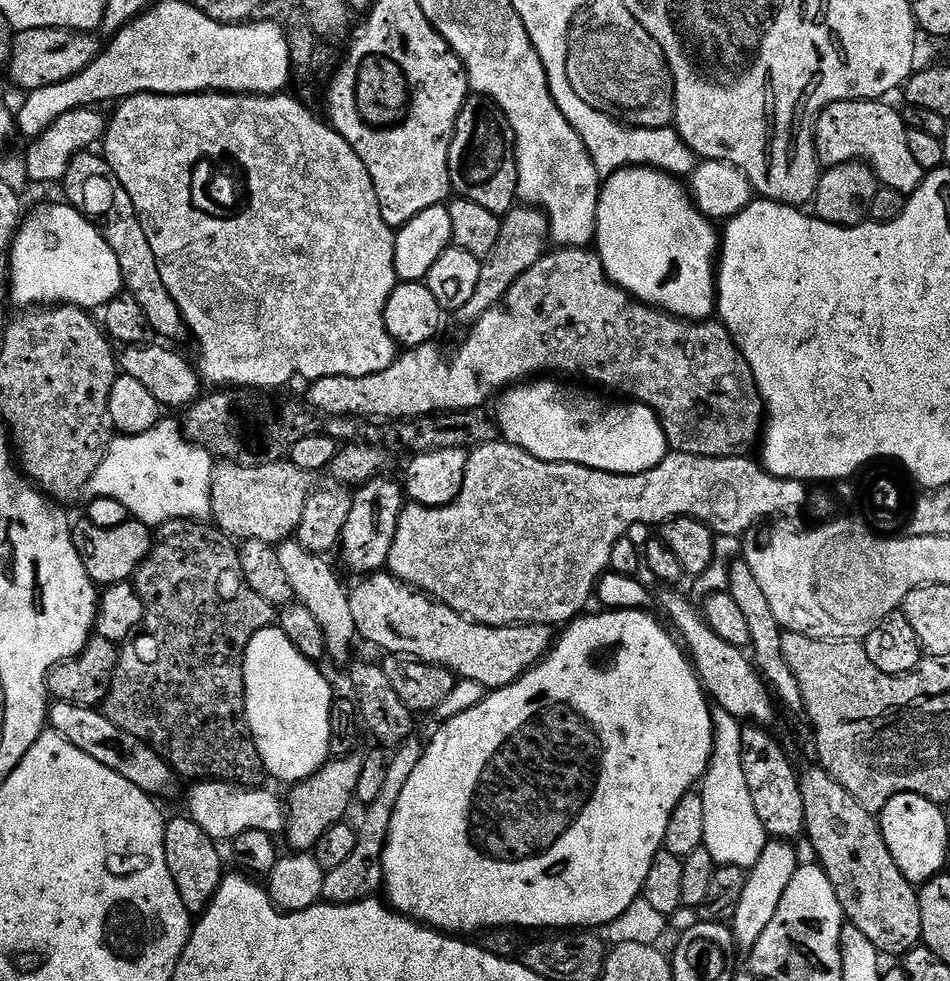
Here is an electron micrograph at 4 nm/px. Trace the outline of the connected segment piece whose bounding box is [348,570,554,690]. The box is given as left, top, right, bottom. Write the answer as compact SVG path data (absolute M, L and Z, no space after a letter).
M381 570L368 575L356 585L351 585L348 597L350 611L354 614L354 626L359 639L369 640L377 644L388 654L397 656L412 656L427 664L437 664L455 672L461 680L478 682L485 690L495 690L510 686L519 676L525 676L535 664L540 663L548 655L554 643L554 628L550 624L507 624L495 628L489 624L473 624L467 616L460 616L450 606L440 604L431 596L414 590L409 584L404 584L398 577Z

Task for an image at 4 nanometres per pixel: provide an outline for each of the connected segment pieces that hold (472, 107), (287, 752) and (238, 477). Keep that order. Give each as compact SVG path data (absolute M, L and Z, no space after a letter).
M469 95L458 114L448 159L452 192L459 199L478 202L501 218L517 203L516 136L506 114L488 96Z
M279 626L263 628L250 638L250 646L246 646L244 651L244 715L248 718L248 730L252 733L252 738L256 742L256 749L264 763L265 773L276 780L285 780L288 786L299 784L300 781L310 778L317 772L322 765L328 763L330 759L330 714L332 713L332 702L334 693L332 693L332 684L326 677L320 673L321 665L314 660L308 660L294 647L294 642L286 638L286 634Z
M220 462L212 470L211 519L236 542L257 540L279 546L297 535L303 507L314 489L313 477L290 462L266 466L238 466Z

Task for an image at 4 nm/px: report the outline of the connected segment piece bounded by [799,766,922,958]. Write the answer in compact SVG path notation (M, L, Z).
M813 766L805 772L801 771L799 782L802 803L805 807L806 836L812 839L812 848L817 856L815 859L830 878L845 919L856 929L861 930L883 955L897 956L897 958L908 955L921 943L922 918L918 905L919 893L891 857L890 850L882 838L879 819L868 812L866 806L862 806L858 798L850 794L850 790L834 782L834 778L822 767Z

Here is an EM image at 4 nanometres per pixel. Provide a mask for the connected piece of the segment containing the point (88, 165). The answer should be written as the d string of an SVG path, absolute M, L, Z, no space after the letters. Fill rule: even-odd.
M92 150L77 152L64 175L63 188L68 195L65 196L67 203L103 231L106 246L110 246L110 250L114 250L114 258L118 258L122 285L132 295L134 302L142 306L146 322L150 322L153 333L157 337L160 335L159 339L164 342L176 342L172 340L186 336L182 310L178 310L178 302L170 298L170 290L166 290L166 282L162 282L158 258L154 258L154 249L146 238L146 230L142 230L140 215L134 210L134 202L130 202L130 194L126 194L122 182L118 182L114 170L110 170L103 155Z

